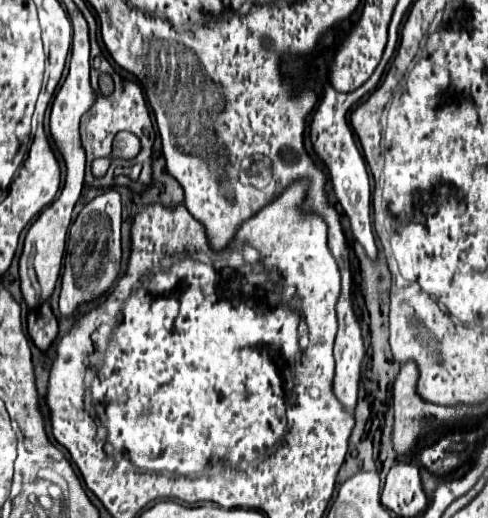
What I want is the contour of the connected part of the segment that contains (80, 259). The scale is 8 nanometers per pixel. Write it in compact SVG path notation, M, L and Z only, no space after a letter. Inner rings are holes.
M115 187L105 189L91 199L69 227L67 255L61 277L59 311L61 315L73 315L81 303L87 303L105 293L119 275L121 265L121 195Z

